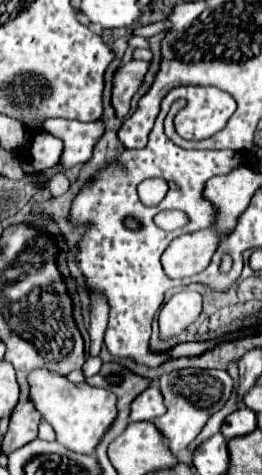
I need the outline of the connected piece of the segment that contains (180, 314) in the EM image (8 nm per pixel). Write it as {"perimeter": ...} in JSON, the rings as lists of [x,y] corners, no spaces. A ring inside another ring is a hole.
{"perimeter":[[[182,290],[174,294],[162,308],[158,326],[160,326],[160,338],[170,340],[178,334],[182,334],[202,312],[202,296],[198,292]]]}

